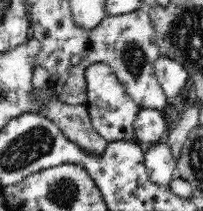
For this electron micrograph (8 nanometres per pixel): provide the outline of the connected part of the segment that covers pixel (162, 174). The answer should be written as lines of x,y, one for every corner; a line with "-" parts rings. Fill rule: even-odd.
160,141
145,147
144,165
146,173
154,184
171,185
170,180
177,167
177,159
172,154
170,144

